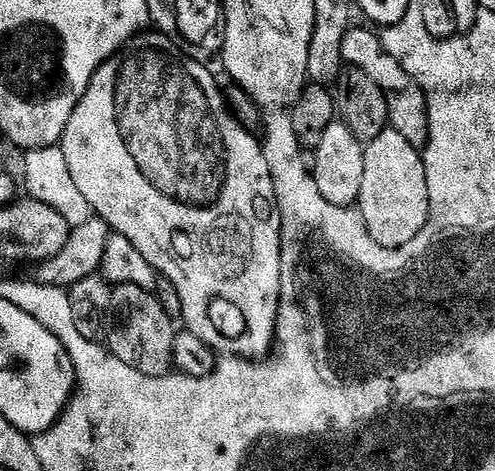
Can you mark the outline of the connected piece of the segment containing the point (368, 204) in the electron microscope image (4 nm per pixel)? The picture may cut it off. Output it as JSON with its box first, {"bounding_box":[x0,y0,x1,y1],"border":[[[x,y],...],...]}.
{"bounding_box":[356,129,430,250],"border":[[[385,129],[364,146],[364,181],[360,184],[360,196],[356,203],[357,213],[362,215],[366,232],[376,244],[389,250],[408,244],[424,228],[430,219],[430,201],[428,200],[428,180],[419,147],[408,144],[400,132]]]}

